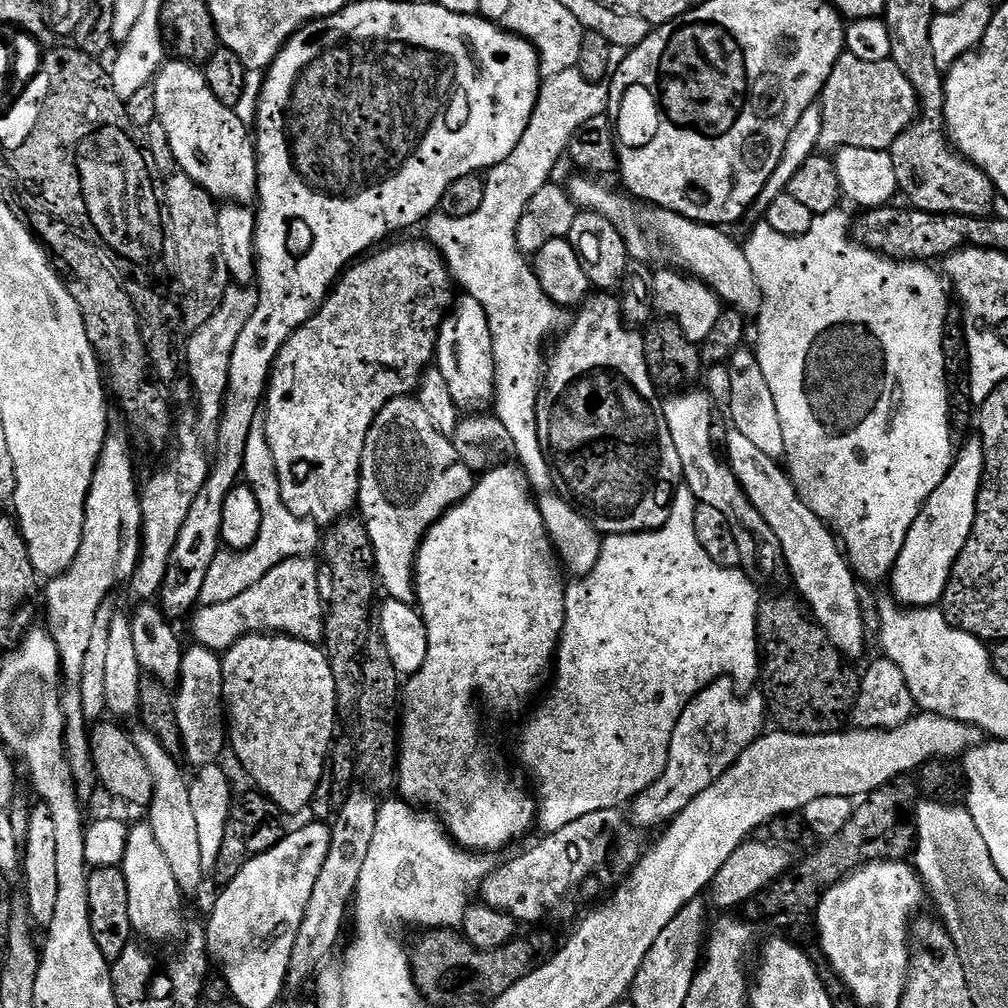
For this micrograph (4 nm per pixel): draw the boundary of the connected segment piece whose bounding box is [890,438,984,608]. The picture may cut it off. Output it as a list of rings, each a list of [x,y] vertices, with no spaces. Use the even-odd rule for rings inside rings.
[[[972,438],[961,452],[959,449],[955,453],[952,469],[942,478],[942,486],[930,494],[918,518],[914,518],[910,534],[906,534],[902,554],[898,554],[890,577],[891,595],[897,604],[906,608],[931,608],[943,601],[954,562],[962,554],[962,546],[966,546],[974,526],[983,473],[984,447],[979,439]]]

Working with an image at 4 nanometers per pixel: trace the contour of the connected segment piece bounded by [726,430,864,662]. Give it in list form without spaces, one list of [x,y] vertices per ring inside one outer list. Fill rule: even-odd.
[[[735,430],[729,431],[726,460],[750,502],[774,530],[784,552],[787,575],[790,580],[792,576],[796,583],[795,591],[802,597],[812,619],[823,626],[830,642],[834,642],[836,649],[845,658],[856,662],[864,652],[864,612],[860,609],[860,596],[856,593],[858,577],[842,551],[839,539],[814,514],[814,510],[802,502],[781,463],[762,454],[758,446],[753,446],[743,434]]]

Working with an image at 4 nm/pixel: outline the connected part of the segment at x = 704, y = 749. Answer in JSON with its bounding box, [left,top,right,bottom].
[631,678,766,829]

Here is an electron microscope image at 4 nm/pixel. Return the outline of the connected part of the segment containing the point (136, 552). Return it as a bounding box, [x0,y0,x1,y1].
[42,422,144,802]

